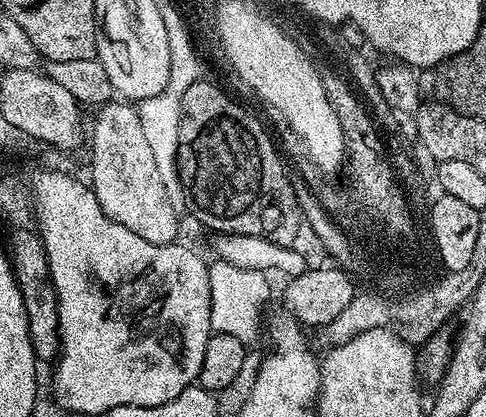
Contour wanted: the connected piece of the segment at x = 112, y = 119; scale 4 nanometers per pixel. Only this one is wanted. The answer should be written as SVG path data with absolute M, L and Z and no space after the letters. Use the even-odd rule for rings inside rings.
M109 101L95 113L96 125L92 129L92 192L98 197L98 203L109 217L126 225L130 233L138 233L138 237L150 241L154 245L166 245L177 242L180 231L181 216L170 203L169 194L162 185L162 177L158 173L158 165L154 162L154 153L146 142L146 132L142 129L140 112L131 102Z

